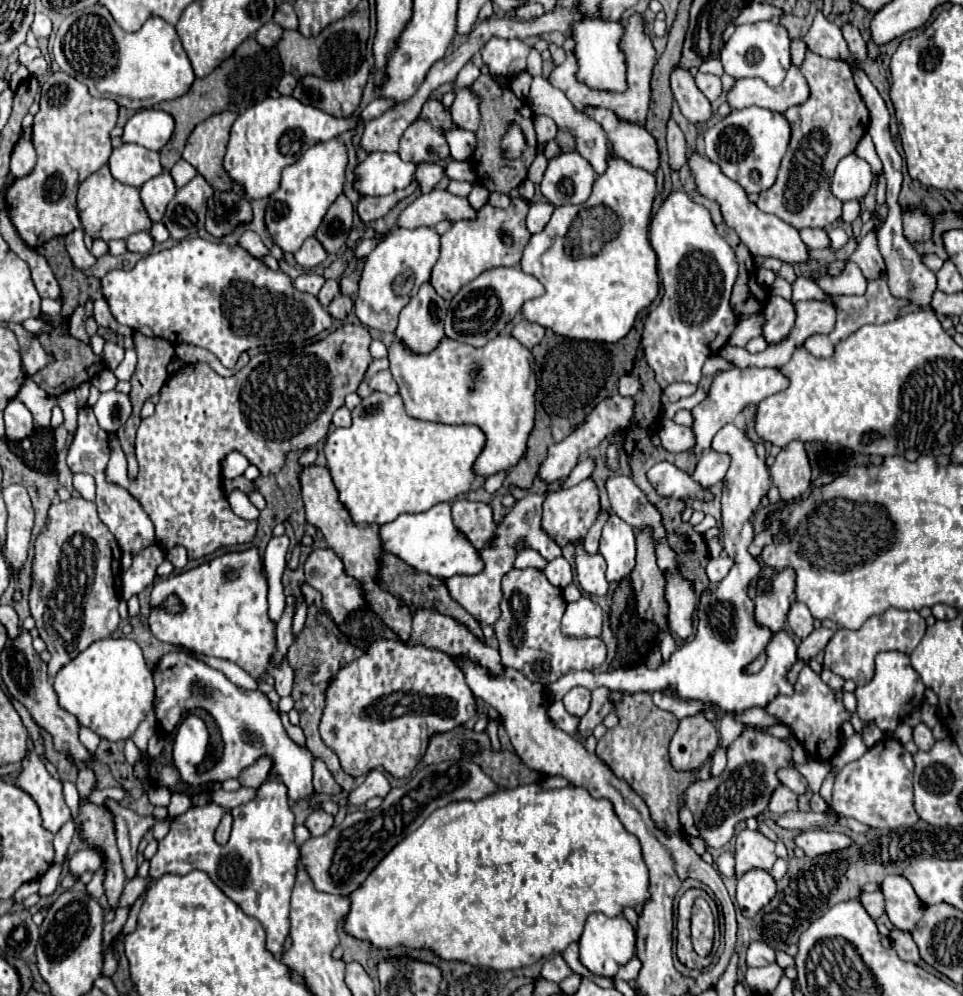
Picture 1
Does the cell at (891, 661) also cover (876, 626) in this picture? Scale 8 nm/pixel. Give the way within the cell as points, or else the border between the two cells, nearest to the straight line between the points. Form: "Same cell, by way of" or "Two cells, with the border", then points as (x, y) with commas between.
Two cells, with the border (857, 686), (867, 684), (872, 679), (875, 672), (875, 657), (878, 652), (897, 650), (910, 655)

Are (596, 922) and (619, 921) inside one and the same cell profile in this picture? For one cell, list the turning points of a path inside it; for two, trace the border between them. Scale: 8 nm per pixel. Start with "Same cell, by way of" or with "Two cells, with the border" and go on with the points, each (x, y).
Same cell, by way of (610, 931)

